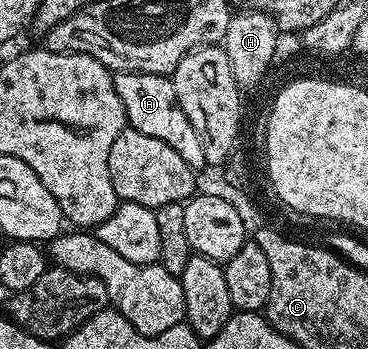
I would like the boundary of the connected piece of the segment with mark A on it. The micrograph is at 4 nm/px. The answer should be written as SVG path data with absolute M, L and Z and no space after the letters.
M134 70L117 72L113 74L115 92L119 92L119 100L123 100L126 123L132 129L143 132L143 136L155 136L155 140L163 140L187 160L187 164L194 168L206 165L203 156L203 144L179 100L175 96L172 81L164 74L140 74Z

